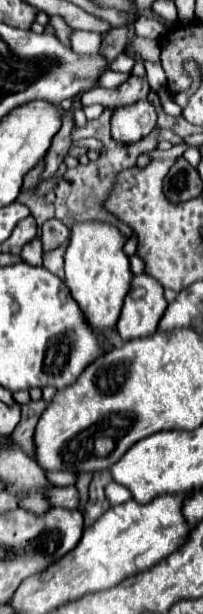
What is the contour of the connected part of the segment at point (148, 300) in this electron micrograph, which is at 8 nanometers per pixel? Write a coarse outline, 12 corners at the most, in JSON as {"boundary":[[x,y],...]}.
{"boundary":[[136,275],[116,323],[126,341],[156,331],[166,305],[152,275]]}

